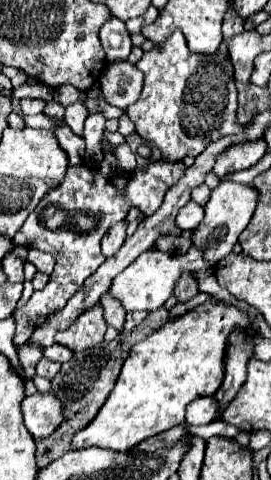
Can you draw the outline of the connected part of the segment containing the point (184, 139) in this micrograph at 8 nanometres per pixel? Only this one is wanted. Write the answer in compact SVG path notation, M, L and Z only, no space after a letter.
M174 30L168 36L168 40L164 40L164 44L158 44L150 52L144 52L142 58L136 62L136 66L144 72L144 88L138 102L128 106L126 114L134 122L138 136L162 150L164 160L178 162L186 156L198 156L210 142L240 132L240 124L236 124L238 102L236 102L236 84L232 76L234 72L230 58L222 50L216 50L216 60L204 54L190 52L184 34L180 30Z

